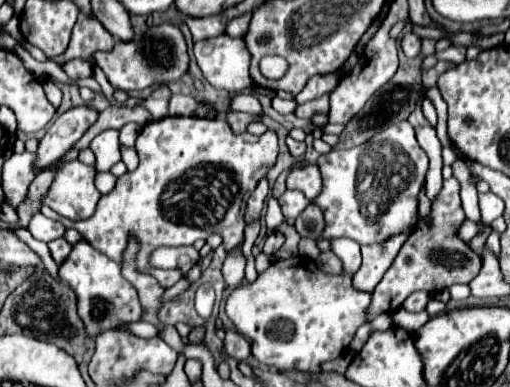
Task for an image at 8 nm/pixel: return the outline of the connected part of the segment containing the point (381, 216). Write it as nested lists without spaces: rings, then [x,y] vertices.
[[[409,121],[397,123],[395,127],[385,129],[379,137],[353,147],[353,149],[333,149],[327,155],[319,157],[319,171],[323,177],[323,191],[315,199],[315,205],[321,207],[325,213],[325,231],[323,239],[335,239],[335,237],[349,237],[357,241],[359,245],[383,241],[395,233],[403,233],[409,227],[417,223],[417,203],[419,203],[419,189],[423,185],[425,173],[429,167],[427,153],[419,147],[415,139],[415,131]]]

